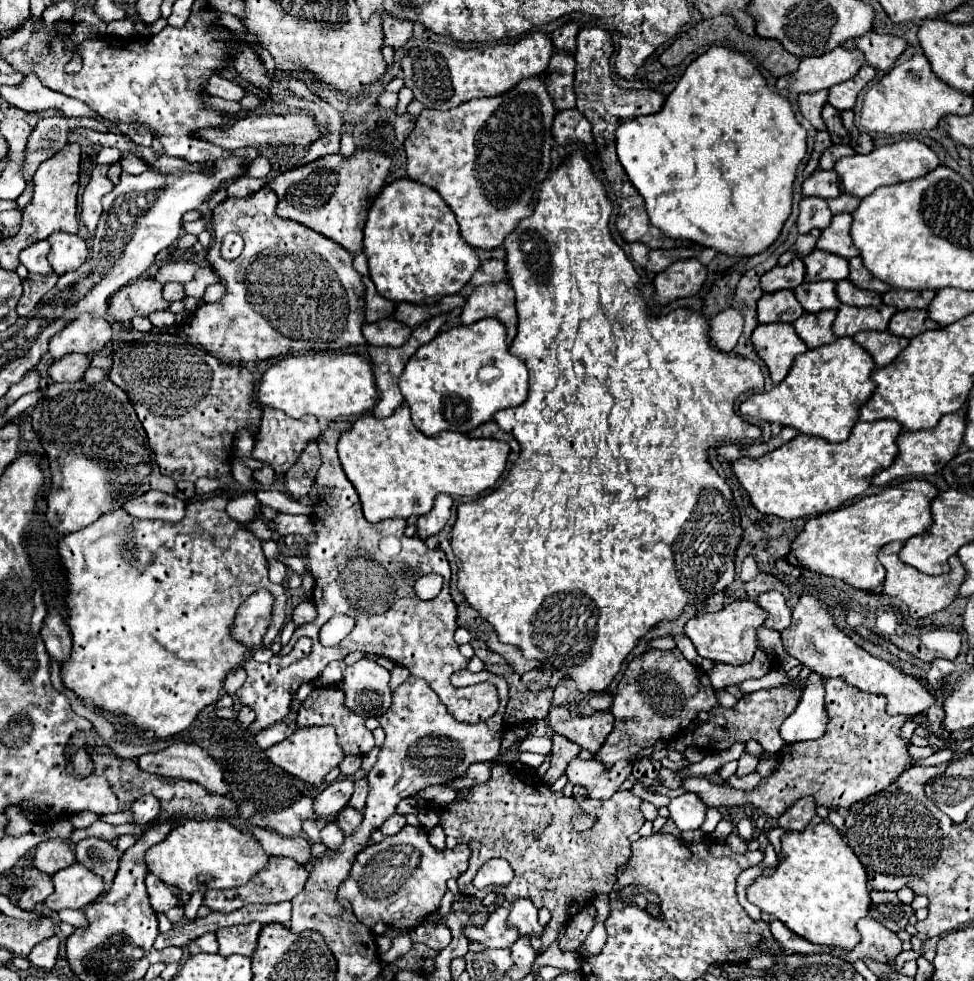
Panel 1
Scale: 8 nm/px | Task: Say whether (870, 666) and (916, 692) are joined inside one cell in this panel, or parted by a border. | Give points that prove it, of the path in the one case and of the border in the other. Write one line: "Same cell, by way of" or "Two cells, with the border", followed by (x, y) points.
Same cell, by way of (894, 678)

